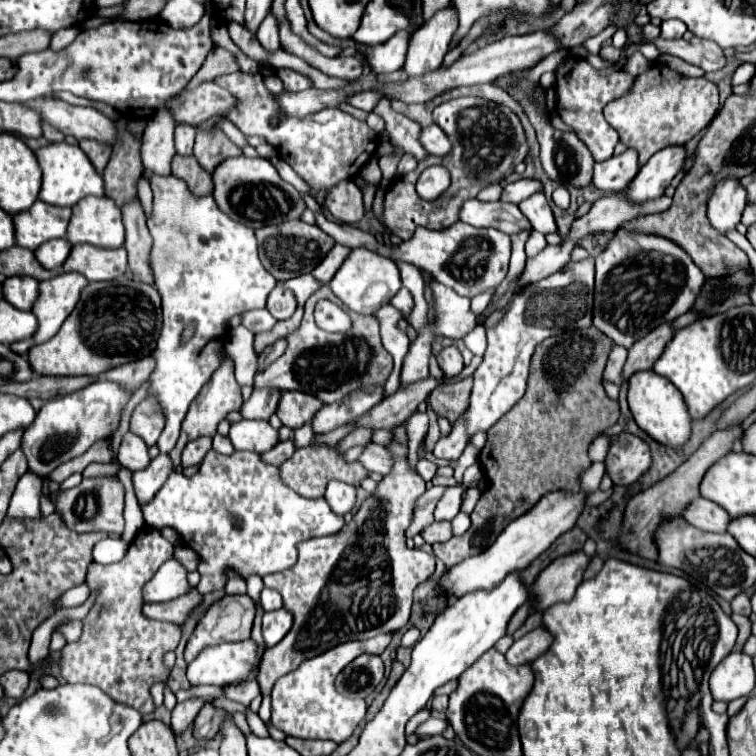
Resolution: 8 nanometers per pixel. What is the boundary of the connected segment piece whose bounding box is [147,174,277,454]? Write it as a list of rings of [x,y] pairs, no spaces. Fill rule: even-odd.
[[[151,174],[149,182],[153,190],[153,210],[151,216],[147,218],[147,226],[153,236],[149,264],[155,278],[155,288],[159,290],[159,296],[163,300],[163,330],[157,340],[157,348],[153,352],[155,370],[149,376],[151,386],[147,390],[147,398],[153,396],[165,416],[165,427],[157,442],[160,453],[164,454],[175,447],[181,432],[181,422],[187,416],[189,404],[199,394],[203,384],[211,378],[211,374],[217,370],[217,364],[221,364],[223,338],[227,336],[229,320],[235,314],[265,308],[267,296],[275,288],[277,280],[263,268],[257,256],[257,238],[253,228],[235,222],[225,212],[221,212],[211,194],[209,196],[193,194],[187,182],[173,174],[169,176]],[[187,324],[193,324],[195,330],[189,340],[183,340],[183,330],[187,328]]]

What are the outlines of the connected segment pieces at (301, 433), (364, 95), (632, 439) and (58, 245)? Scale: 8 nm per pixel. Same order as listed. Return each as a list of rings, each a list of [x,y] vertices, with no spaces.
[[[305,424],[305,426],[295,430],[295,444],[297,444],[297,448],[309,446],[313,442],[313,438],[315,438],[315,432],[313,432],[311,424]]]
[[[367,90],[367,92],[357,92],[353,96],[347,96],[347,102],[355,108],[361,108],[361,110],[369,112],[369,110],[373,110],[373,106],[377,104],[379,98],[381,98],[381,94],[375,94],[375,92]]]
[[[629,432],[613,436],[611,448],[605,458],[613,484],[621,486],[631,486],[633,482],[637,482],[651,468],[651,462],[653,460],[647,442]]]
[[[49,240],[35,250],[35,256],[47,270],[59,270],[67,260],[69,252],[71,252],[69,240]]]

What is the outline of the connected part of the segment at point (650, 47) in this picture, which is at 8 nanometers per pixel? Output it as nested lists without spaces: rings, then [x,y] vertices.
[[[632,44],[627,50],[624,64],[627,63],[628,59],[636,51],[640,51],[649,61],[655,61],[661,55],[653,44]]]

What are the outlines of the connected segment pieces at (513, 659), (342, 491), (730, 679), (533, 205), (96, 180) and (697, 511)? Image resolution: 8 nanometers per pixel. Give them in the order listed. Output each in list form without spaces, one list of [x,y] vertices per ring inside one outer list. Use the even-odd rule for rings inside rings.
[[[535,628],[529,634],[525,634],[521,640],[515,640],[515,644],[505,652],[505,660],[511,666],[521,666],[521,664],[533,662],[549,646],[551,646],[551,634],[545,628]],[[541,642],[543,642],[543,648],[541,648]]]
[[[331,480],[327,484],[327,492],[325,492],[325,500],[329,502],[329,506],[333,508],[333,512],[337,512],[339,516],[343,516],[345,512],[349,512],[355,504],[355,488],[347,482],[341,480]]]
[[[731,652],[711,674],[711,694],[715,700],[731,702],[747,696],[755,686],[755,672],[751,656],[743,652]]]
[[[543,192],[525,198],[525,200],[519,204],[519,210],[529,218],[531,226],[533,226],[535,230],[539,230],[541,234],[557,232],[557,226],[555,226],[555,220],[553,220],[553,212],[551,212],[551,208],[549,208],[547,198],[545,198]]]
[[[67,142],[59,144],[47,144],[45,148],[39,148],[35,152],[39,166],[43,170],[43,186],[39,192],[39,198],[47,204],[53,206],[75,206],[81,198],[93,194],[93,196],[103,196],[105,194],[105,184],[101,174],[95,170],[87,154],[79,146],[71,146]]]
[[[707,498],[693,500],[693,504],[689,506],[689,510],[683,512],[683,516],[695,528],[703,532],[717,532],[717,534],[727,532],[727,526],[731,522],[731,516],[719,504]]]

